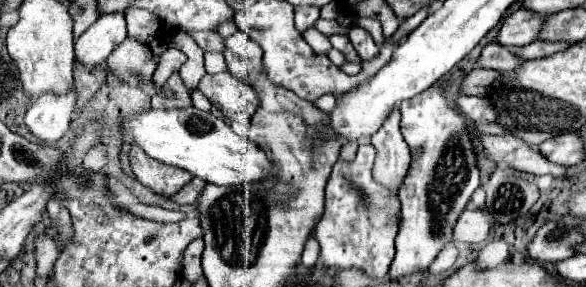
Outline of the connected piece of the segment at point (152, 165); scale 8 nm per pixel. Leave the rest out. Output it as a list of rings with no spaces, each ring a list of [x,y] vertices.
[[[138,146],[130,148],[130,164],[136,180],[140,180],[146,188],[158,192],[160,196],[172,196],[172,192],[178,192],[178,188],[192,180],[190,172],[158,162],[144,154]]]

